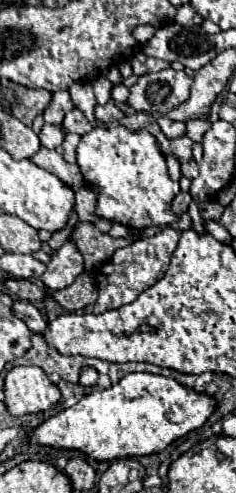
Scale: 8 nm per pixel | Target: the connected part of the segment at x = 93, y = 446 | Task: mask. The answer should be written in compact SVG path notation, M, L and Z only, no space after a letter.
M129 373L117 385L93 391L73 407L49 417L29 433L31 445L81 451L93 461L141 457L163 451L175 439L199 429L215 411L215 399L151 373Z

